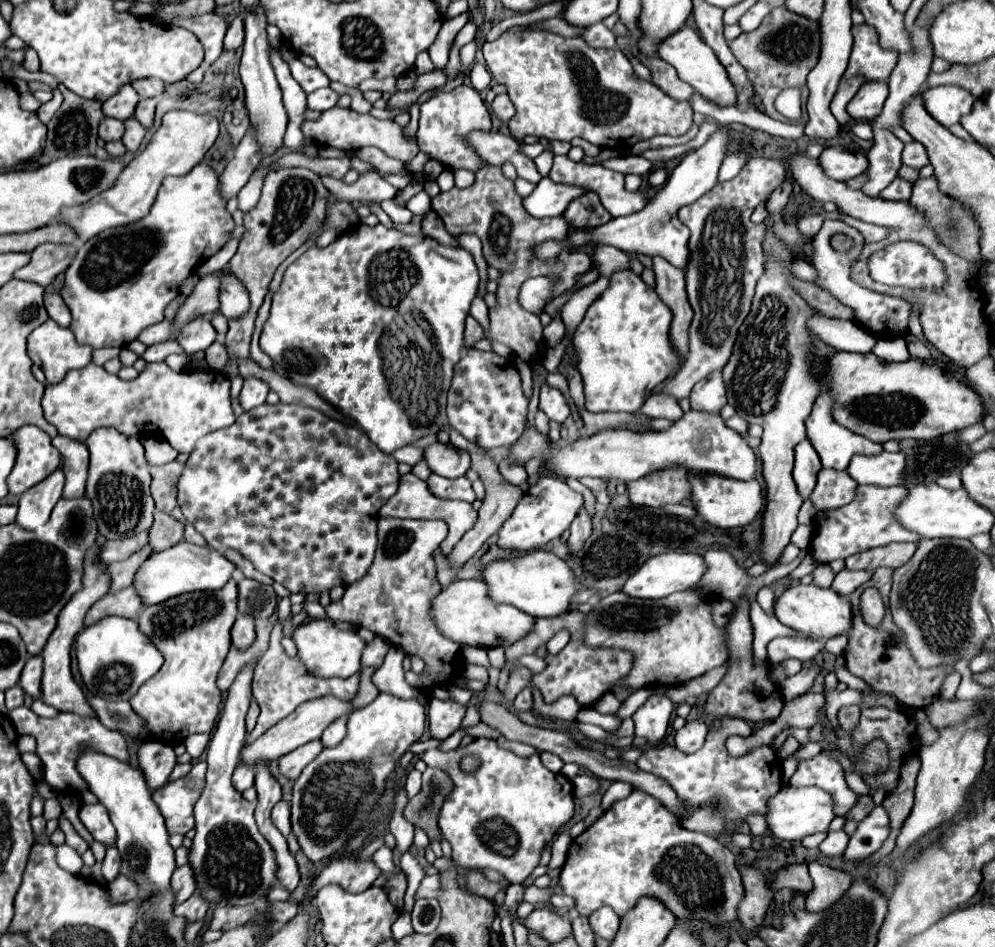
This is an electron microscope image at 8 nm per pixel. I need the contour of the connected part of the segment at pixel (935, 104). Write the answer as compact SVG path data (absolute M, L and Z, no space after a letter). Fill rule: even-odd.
M952 85L926 89L922 97L930 115L936 121L940 121L944 127L958 123L960 117L968 115L976 103L976 97L970 91L964 91L964 87L952 87Z

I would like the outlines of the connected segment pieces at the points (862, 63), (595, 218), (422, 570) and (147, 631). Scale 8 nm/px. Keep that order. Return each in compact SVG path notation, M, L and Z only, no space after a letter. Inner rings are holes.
M852 25L854 47L850 55L850 63L846 69L846 77L864 75L866 81L888 79L890 71L896 65L898 53L892 49L882 49L876 29L870 25Z
M586 193L568 205L568 209L564 211L564 219L572 227L582 229L582 227L600 227L600 225L608 223L612 217L602 207L600 197L596 193Z
M378 519L378 549L368 575L354 585L346 587L344 597L338 603L326 607L328 617L334 621L354 623L366 627L374 635L396 643L404 653L418 655L426 667L420 673L420 689L434 691L436 687L450 685L454 673L460 673L458 655L460 645L442 637L430 621L430 601L440 593L436 579L436 565L432 559L434 549L446 539L448 525L442 519L414 521L414 519ZM436 675L436 679L428 679Z
M230 579L214 595L216 607L204 601L204 595L188 593L172 597L160 605L144 607L138 617L140 631L164 653L164 665L160 671L140 687L130 699L132 709L146 721L150 737L178 745L194 733L210 733L220 709L220 691L216 687L216 675L230 651L230 629L236 621L238 587Z

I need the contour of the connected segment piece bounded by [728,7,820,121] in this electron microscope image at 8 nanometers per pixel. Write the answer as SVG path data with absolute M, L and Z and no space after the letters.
M776 7L766 15L762 25L750 33L742 33L738 39L730 41L730 51L736 55L740 65L748 71L748 79L752 79L752 87L756 87L756 95L764 103L764 113L772 119L784 119L774 109L776 95L786 87L802 89L802 103L808 99L806 75L814 69L820 57L820 23L812 19L804 19L786 7Z

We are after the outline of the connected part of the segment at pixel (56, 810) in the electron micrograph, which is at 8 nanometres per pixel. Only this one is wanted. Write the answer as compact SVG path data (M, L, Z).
M48 799L44 803L44 817L46 819L56 819L60 813L62 813L62 807L60 807L58 799Z

